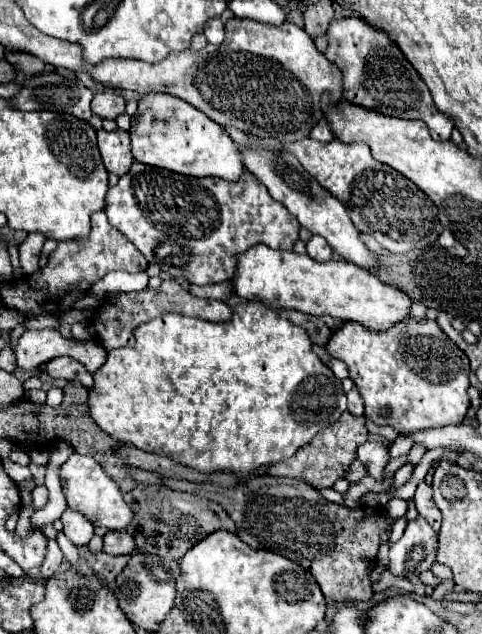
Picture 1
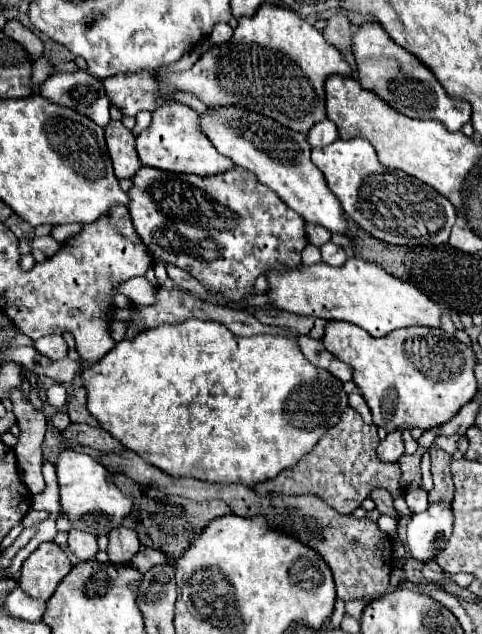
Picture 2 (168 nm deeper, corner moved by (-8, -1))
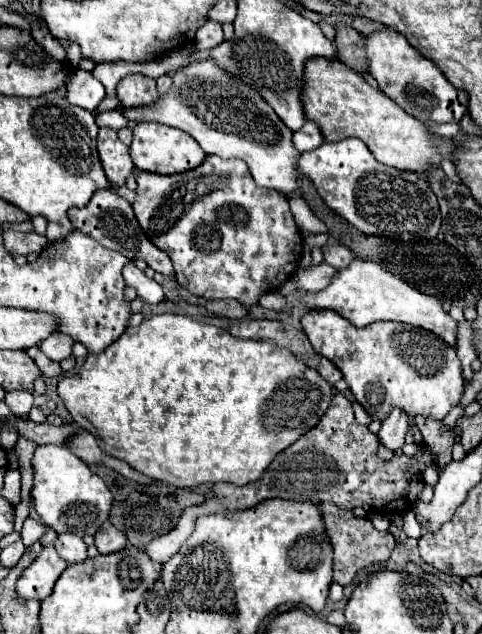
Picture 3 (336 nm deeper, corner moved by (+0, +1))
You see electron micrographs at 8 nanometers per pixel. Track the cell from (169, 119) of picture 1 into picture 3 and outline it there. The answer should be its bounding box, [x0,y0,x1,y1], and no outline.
[130,122,206,174]

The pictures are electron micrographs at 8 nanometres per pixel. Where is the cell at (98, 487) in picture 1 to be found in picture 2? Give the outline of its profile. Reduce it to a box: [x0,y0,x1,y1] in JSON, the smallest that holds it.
[56,450,132,534]

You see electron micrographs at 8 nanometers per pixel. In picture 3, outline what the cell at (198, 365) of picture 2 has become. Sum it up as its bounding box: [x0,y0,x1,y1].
[58,314,332,488]

